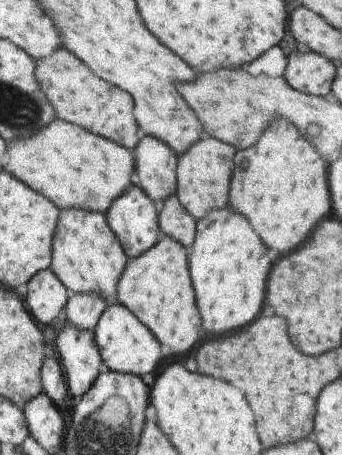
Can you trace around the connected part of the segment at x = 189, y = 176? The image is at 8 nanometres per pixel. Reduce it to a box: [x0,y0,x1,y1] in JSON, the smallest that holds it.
[175,134,236,221]

